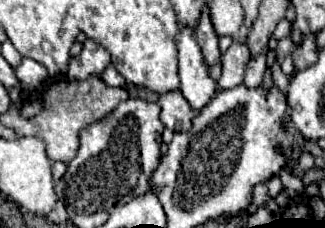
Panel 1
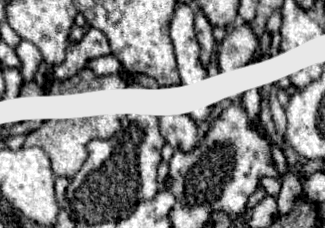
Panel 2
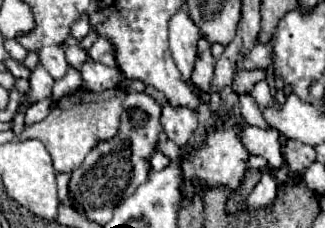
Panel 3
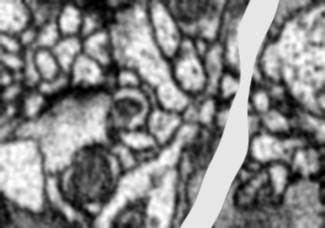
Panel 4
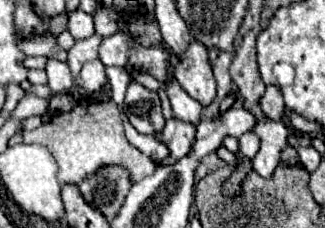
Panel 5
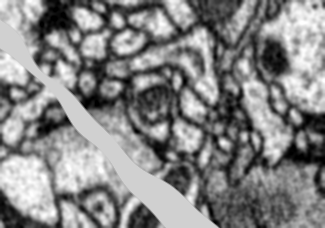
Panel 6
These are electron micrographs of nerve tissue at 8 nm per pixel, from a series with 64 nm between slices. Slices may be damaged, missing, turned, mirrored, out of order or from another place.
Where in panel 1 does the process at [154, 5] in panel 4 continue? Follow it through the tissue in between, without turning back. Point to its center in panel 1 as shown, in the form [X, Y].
[198, 88]

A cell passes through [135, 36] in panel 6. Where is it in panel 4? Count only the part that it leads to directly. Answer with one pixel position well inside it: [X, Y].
[98, 46]

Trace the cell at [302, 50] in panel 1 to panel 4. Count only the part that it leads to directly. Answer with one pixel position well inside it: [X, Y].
[313, 42]

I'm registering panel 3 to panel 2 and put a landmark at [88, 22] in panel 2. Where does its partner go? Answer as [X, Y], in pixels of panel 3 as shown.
[89, 32]

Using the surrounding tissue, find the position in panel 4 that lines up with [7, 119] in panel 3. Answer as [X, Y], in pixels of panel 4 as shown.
[0, 116]

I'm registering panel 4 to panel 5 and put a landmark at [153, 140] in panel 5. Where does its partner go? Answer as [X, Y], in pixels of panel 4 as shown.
[135, 133]

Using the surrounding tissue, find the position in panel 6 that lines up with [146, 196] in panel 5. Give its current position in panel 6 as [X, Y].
[136, 207]

